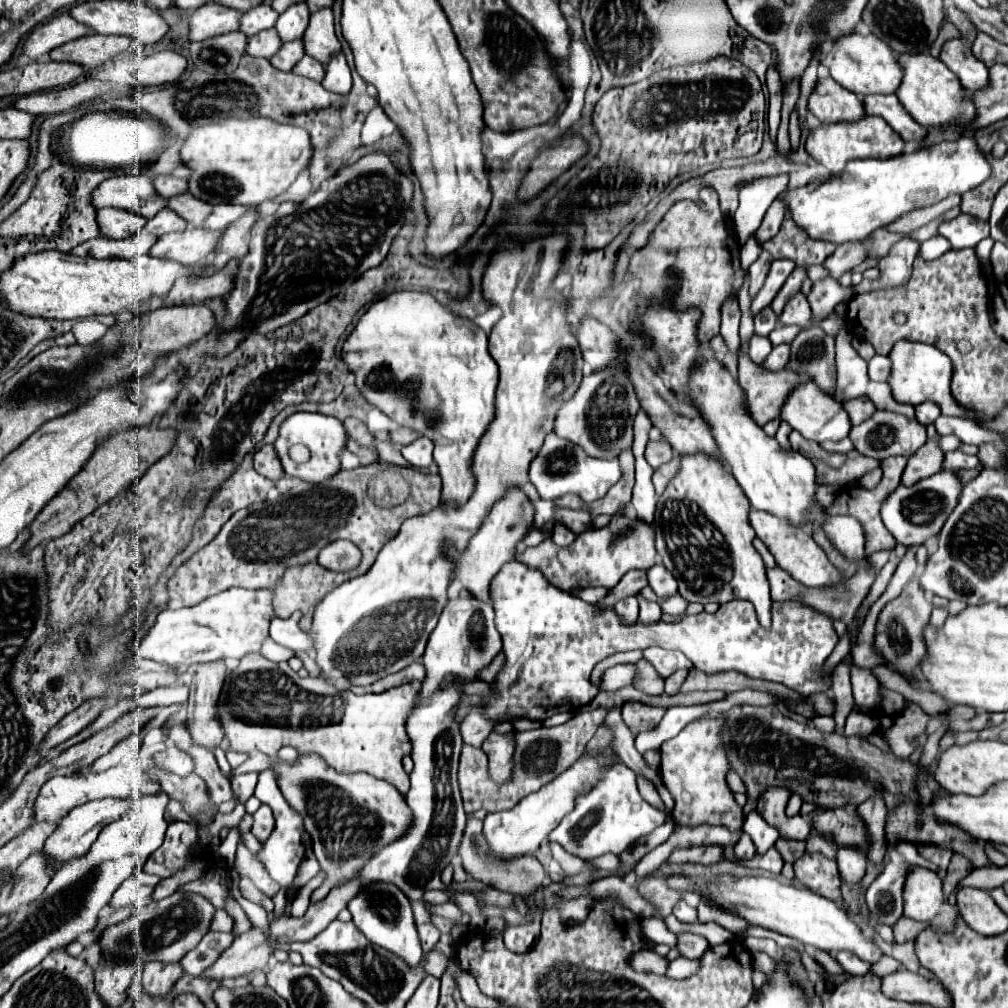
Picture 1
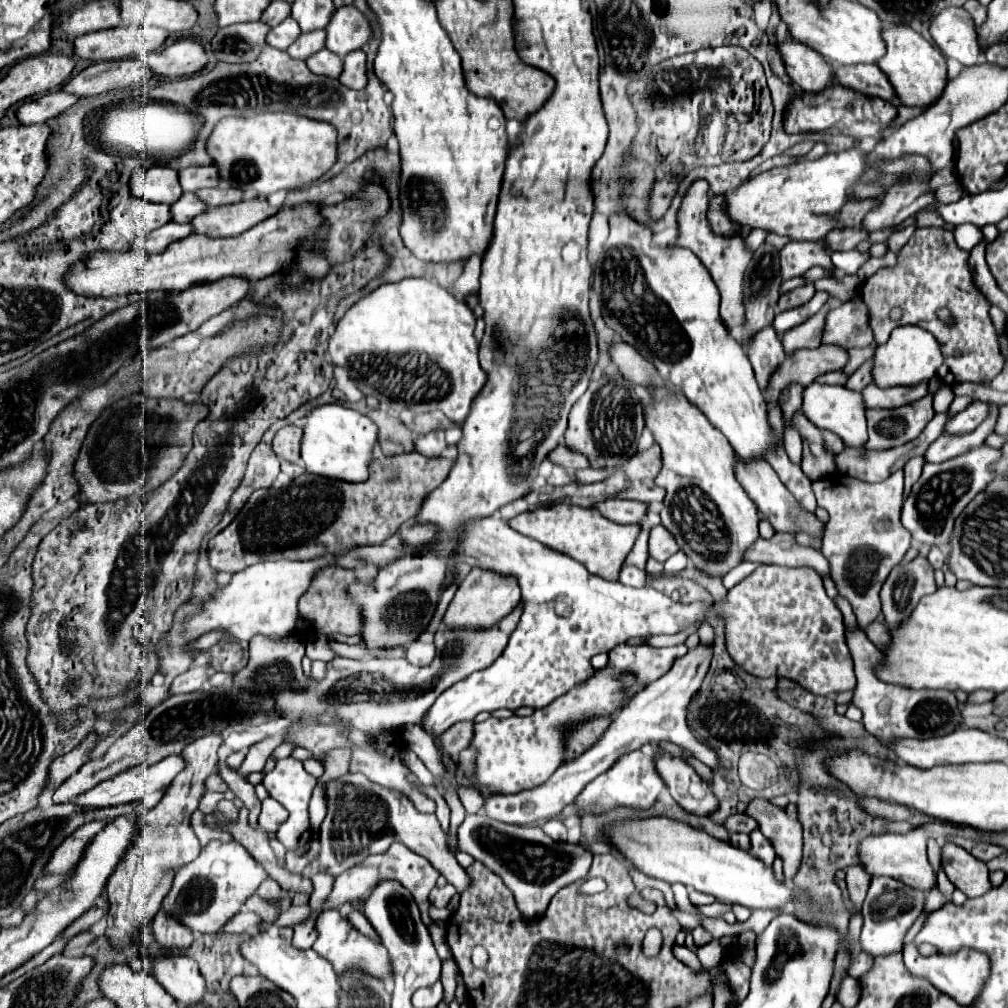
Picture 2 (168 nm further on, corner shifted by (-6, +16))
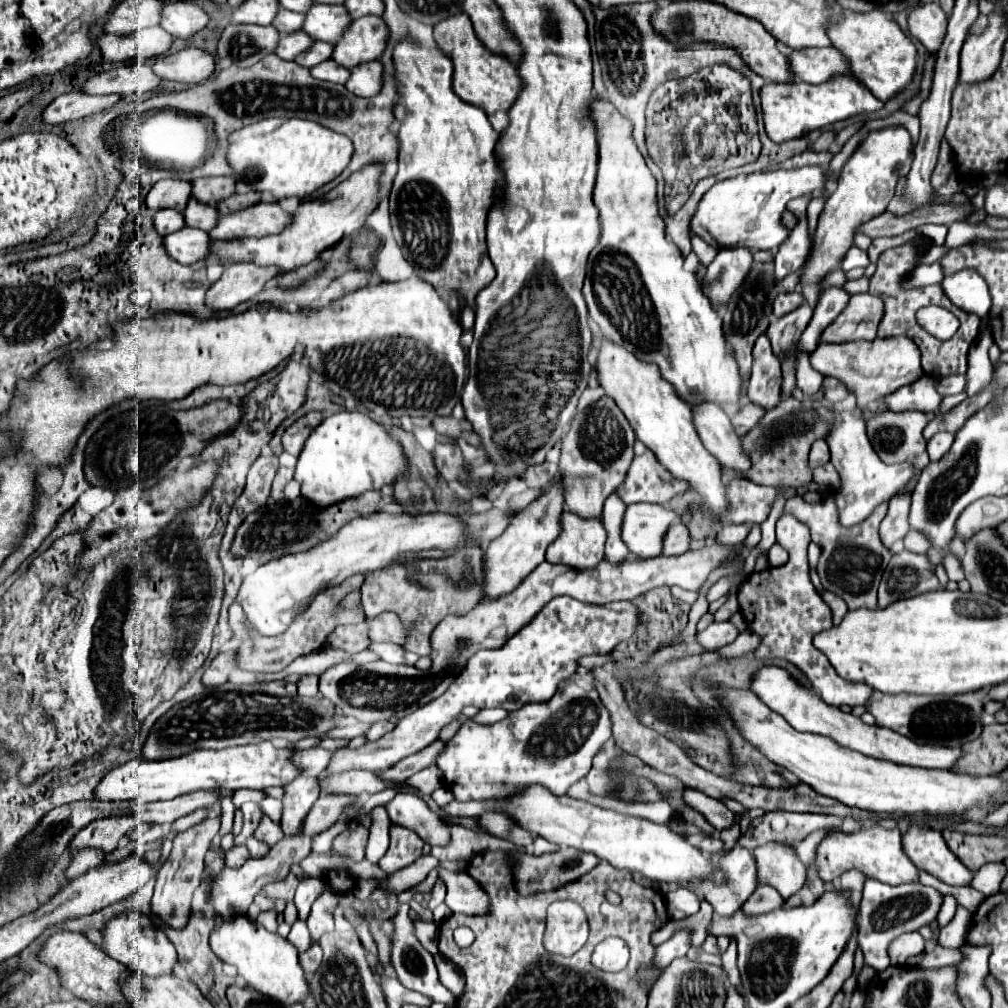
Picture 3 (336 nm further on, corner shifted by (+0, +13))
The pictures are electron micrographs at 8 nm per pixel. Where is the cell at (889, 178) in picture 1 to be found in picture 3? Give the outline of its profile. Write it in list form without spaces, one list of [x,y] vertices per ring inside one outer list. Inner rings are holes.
[[[809,165],[801,169],[777,169],[777,171],[759,171],[751,175],[737,175],[715,183],[701,199],[691,229],[695,235],[701,235],[705,241],[719,247],[749,247],[751,251],[769,249],[775,251],[787,237],[789,229],[783,223],[783,211],[791,199],[813,195],[815,191],[821,197],[827,197],[829,181],[837,183],[839,175],[819,165]]]

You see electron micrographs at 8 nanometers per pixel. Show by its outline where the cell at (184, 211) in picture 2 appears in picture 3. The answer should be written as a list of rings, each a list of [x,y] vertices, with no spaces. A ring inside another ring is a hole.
[[[189,199],[187,207],[183,211],[183,217],[185,217],[187,227],[209,231],[209,227],[213,227],[213,223],[217,223],[217,209],[209,207],[205,203],[199,203],[197,199]]]

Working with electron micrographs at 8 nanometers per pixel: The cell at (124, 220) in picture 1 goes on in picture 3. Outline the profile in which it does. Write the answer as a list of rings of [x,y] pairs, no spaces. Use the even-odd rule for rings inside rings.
[[[159,209],[153,213],[153,225],[155,225],[157,233],[161,237],[165,237],[165,235],[185,227],[185,221],[181,219],[181,213],[175,209]]]

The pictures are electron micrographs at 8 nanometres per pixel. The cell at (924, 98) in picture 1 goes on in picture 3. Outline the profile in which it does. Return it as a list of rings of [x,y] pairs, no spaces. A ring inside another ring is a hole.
[[[845,11],[845,19],[841,19],[841,23],[833,27],[833,31],[829,31],[829,37],[833,39],[835,49],[845,51],[845,55],[849,55],[857,77],[877,99],[889,101],[913,81],[919,57],[917,47],[895,21],[887,19],[885,13],[869,11],[869,15],[857,15]]]

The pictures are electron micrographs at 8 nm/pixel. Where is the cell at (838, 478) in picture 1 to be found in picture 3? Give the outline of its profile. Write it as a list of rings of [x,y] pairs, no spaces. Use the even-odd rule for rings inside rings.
[[[747,403],[747,405],[743,405],[743,407],[741,407],[741,411],[739,411],[737,415],[733,415],[733,417],[731,417],[735,431],[743,437],[745,433],[749,433],[753,427],[757,427],[757,425],[759,425],[759,421],[763,419],[763,415],[765,415],[765,413],[767,413],[767,409],[757,407],[755,403]]]

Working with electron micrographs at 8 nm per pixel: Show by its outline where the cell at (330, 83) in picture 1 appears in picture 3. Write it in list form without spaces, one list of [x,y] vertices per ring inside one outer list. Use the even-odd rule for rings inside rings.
[[[379,61],[359,63],[351,69],[351,77],[345,87],[357,97],[373,97],[377,89],[381,89],[381,71],[383,69]]]

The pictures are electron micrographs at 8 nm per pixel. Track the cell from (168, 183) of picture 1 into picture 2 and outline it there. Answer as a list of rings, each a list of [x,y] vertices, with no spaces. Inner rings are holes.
[[[191,166],[179,172],[179,182],[187,192],[195,192],[199,188],[217,188],[219,180],[219,168],[215,166]]]

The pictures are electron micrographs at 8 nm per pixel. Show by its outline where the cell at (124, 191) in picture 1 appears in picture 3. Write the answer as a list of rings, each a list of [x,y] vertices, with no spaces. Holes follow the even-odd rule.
[[[161,179],[157,181],[151,191],[147,193],[147,207],[151,211],[157,211],[157,209],[177,209],[177,211],[183,211],[185,209],[185,203],[189,199],[189,181],[181,181],[181,179]]]

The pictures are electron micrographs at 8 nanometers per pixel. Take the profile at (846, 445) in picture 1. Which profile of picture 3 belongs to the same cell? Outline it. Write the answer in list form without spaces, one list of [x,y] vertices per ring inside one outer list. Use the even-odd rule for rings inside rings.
[[[815,441],[811,445],[811,457],[809,457],[809,463],[811,467],[819,467],[819,465],[825,465],[829,461],[829,447],[825,441]]]

